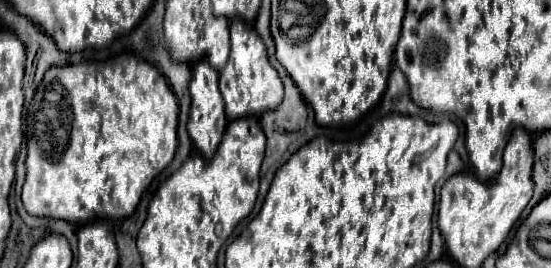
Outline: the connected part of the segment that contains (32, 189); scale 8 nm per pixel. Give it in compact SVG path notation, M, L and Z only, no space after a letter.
M118 55L114 59L108 59L106 63L78 63L78 65L66 65L66 67L52 67L50 71L46 71L42 83L38 85L36 97L28 105L28 115L26 115L24 135L26 135L26 145L28 145L28 157L26 157L26 171L28 173L26 173L26 181L24 181L24 187L22 187L24 209L30 215L36 215L36 217L64 219L64 221L74 223L74 225L86 223L90 219L122 219L122 217L128 217L136 209L144 189L174 159L176 145L178 145L176 143L176 127L178 127L178 99L172 93L166 77L156 67L148 65L146 61L138 61L132 55Z

